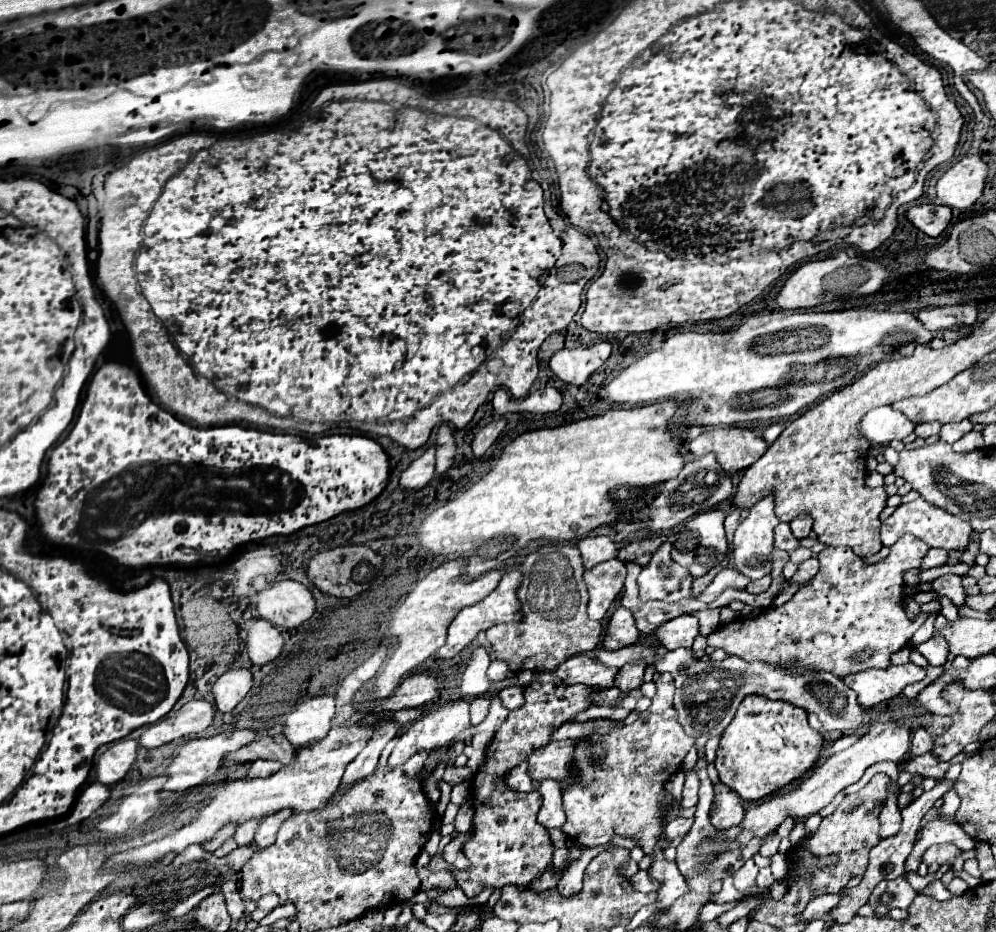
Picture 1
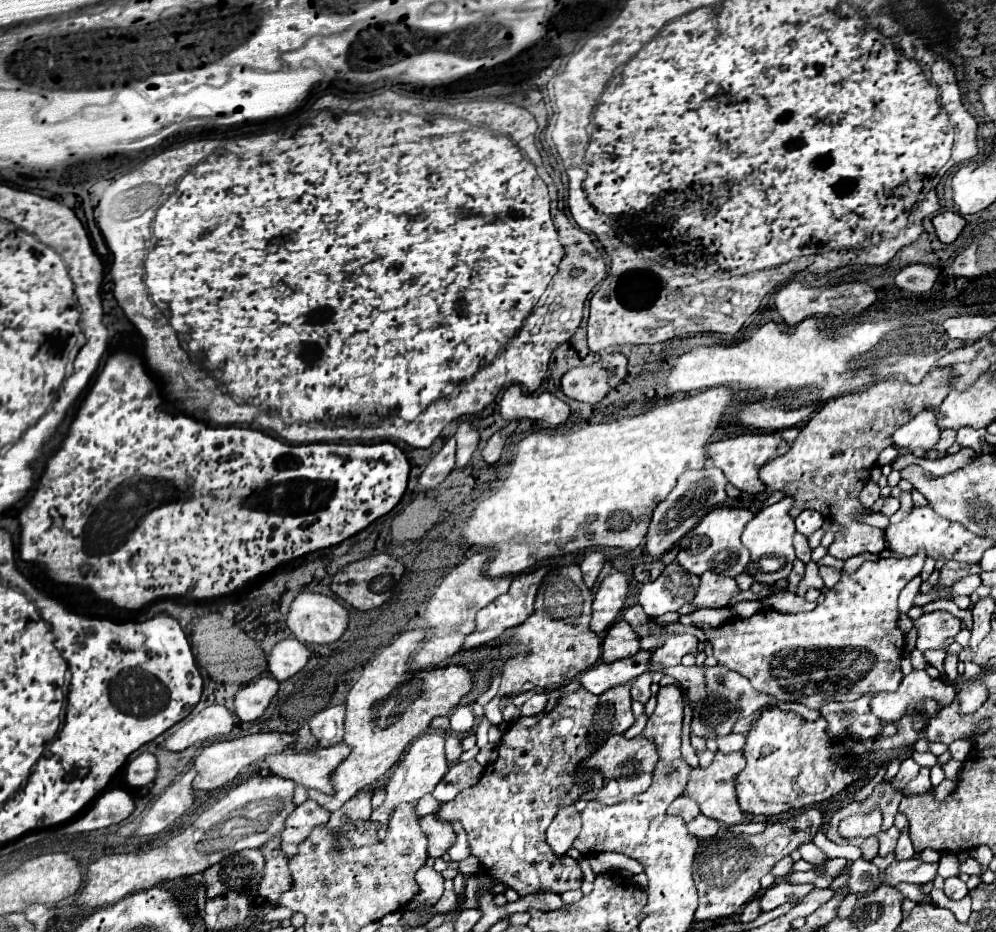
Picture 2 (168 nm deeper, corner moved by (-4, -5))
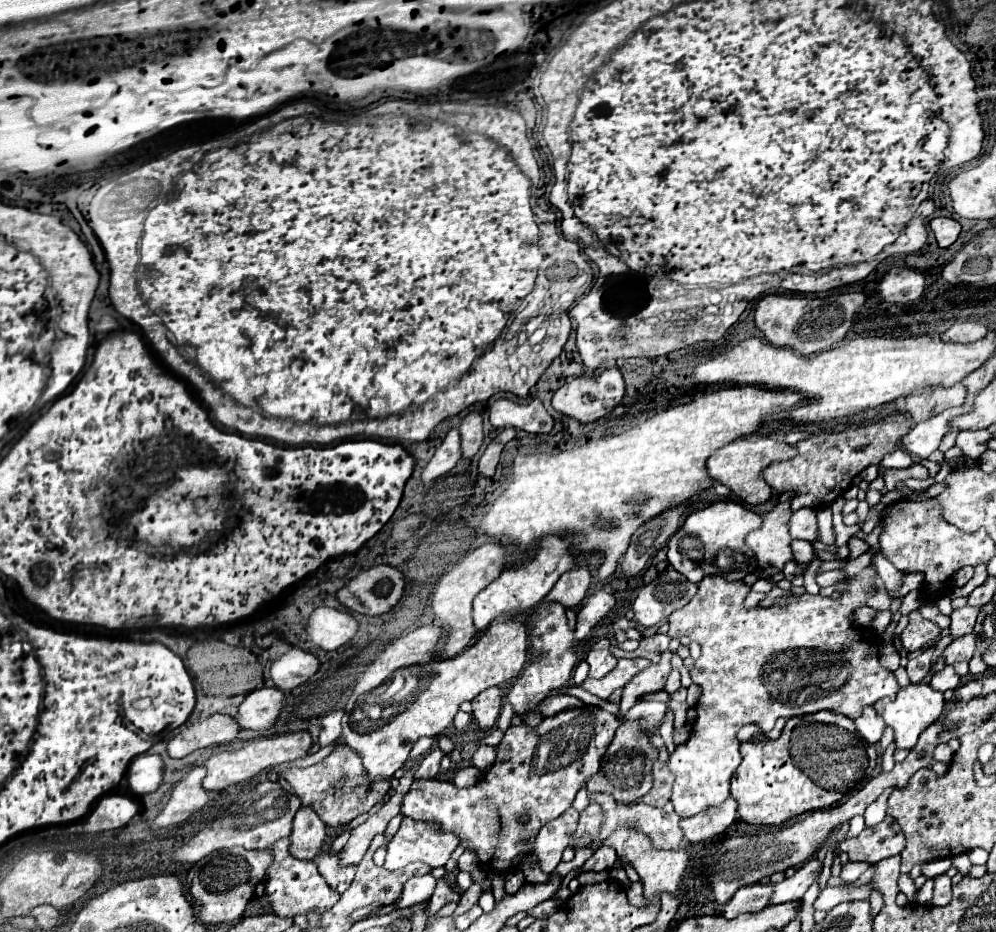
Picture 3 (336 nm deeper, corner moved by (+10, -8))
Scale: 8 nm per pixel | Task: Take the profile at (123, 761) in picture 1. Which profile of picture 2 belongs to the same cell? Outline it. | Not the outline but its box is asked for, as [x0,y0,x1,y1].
[122,752,156,788]

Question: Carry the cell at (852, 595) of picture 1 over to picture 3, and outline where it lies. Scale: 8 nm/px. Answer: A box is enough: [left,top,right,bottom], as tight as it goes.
[668,567,900,817]

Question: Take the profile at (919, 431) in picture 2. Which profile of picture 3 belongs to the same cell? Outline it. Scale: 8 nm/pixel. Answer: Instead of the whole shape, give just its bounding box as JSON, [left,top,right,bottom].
[902,403,974,459]

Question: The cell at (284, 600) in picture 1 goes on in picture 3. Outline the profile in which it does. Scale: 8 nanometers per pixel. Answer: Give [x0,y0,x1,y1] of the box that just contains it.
[306,607,358,651]

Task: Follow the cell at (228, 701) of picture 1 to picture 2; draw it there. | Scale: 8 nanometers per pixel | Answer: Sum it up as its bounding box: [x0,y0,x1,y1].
[234,676,278,722]

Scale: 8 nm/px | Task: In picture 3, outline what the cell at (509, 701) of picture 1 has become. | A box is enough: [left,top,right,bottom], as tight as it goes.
[536,693,586,717]

